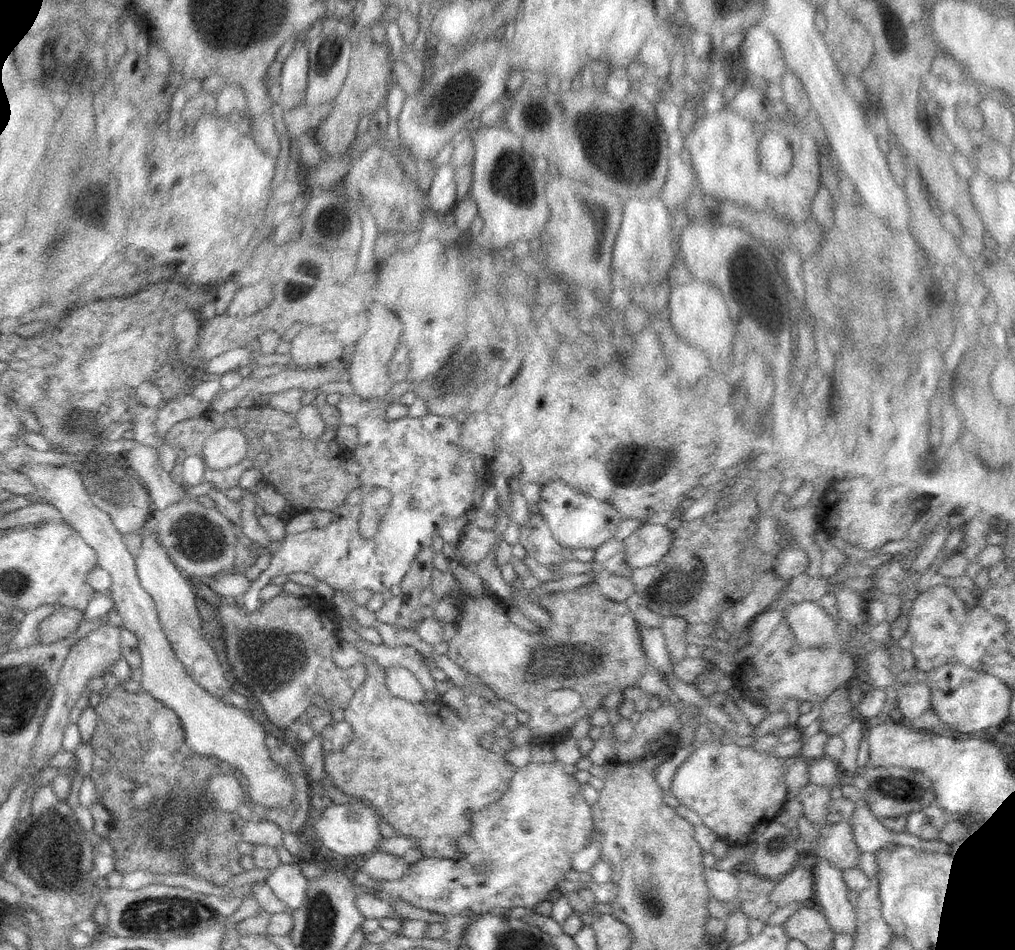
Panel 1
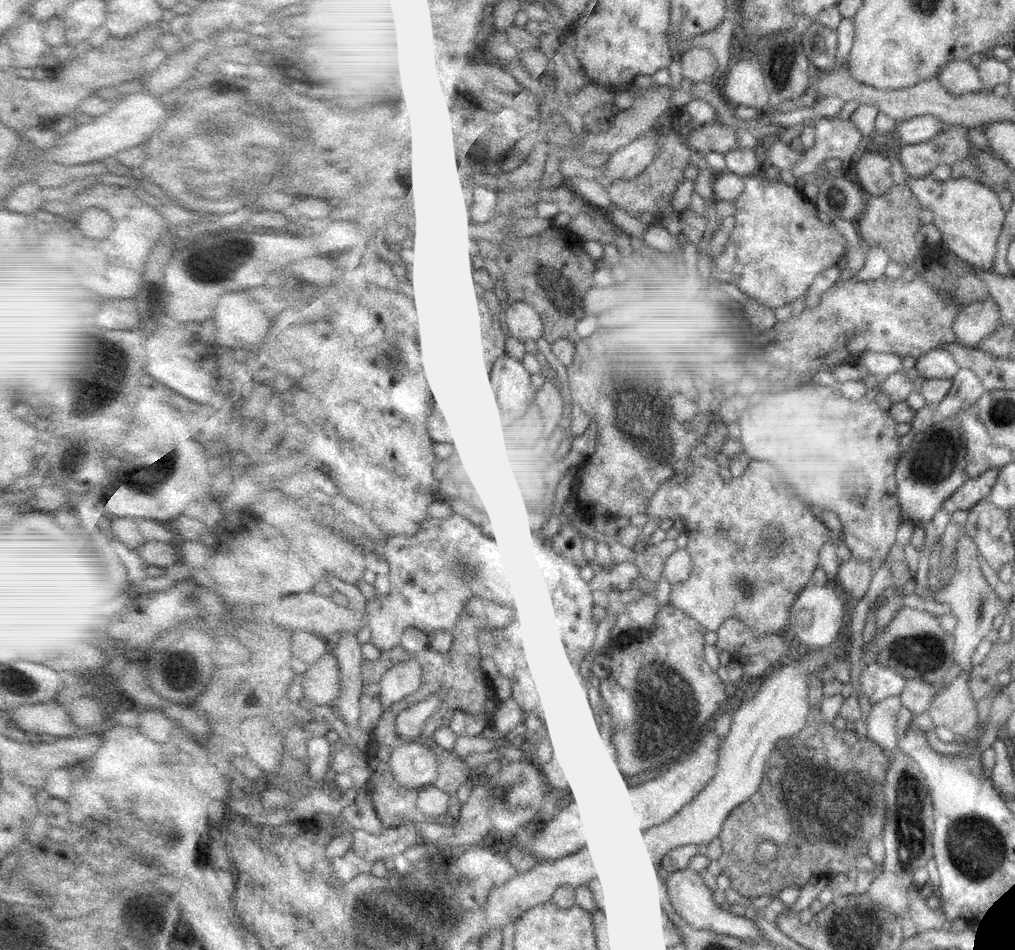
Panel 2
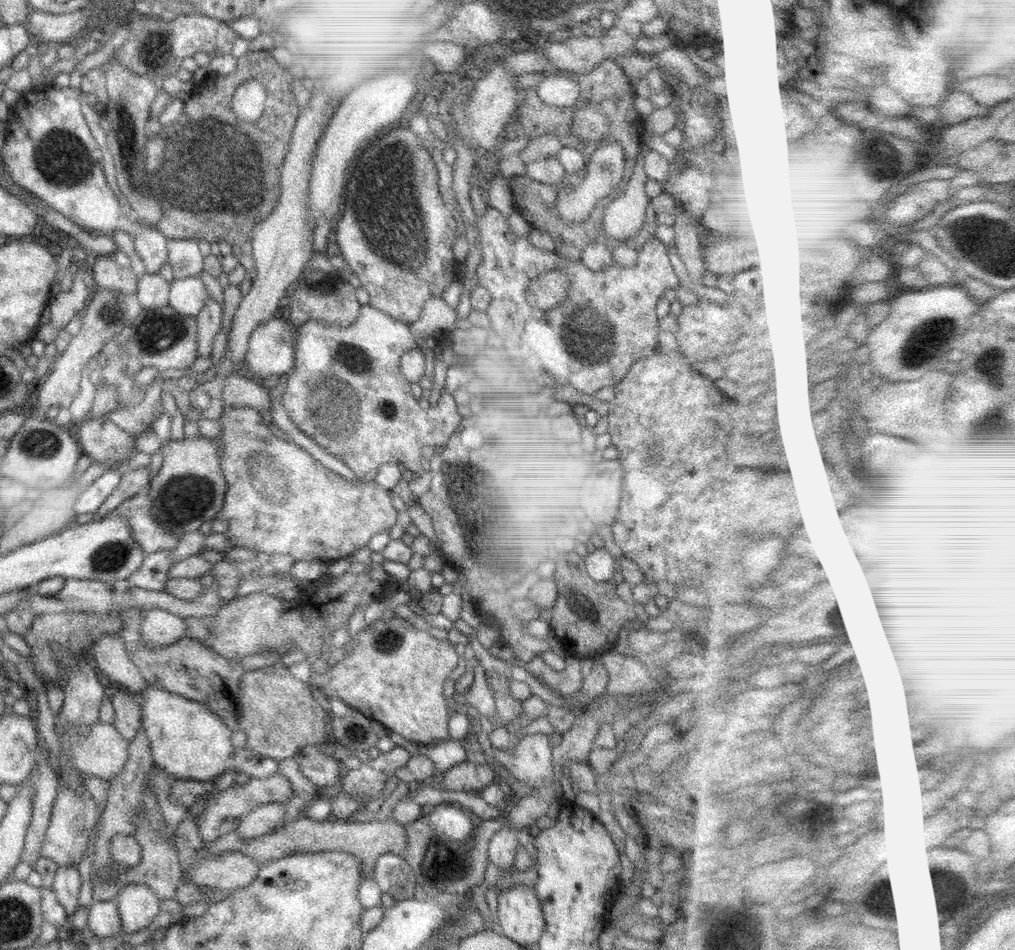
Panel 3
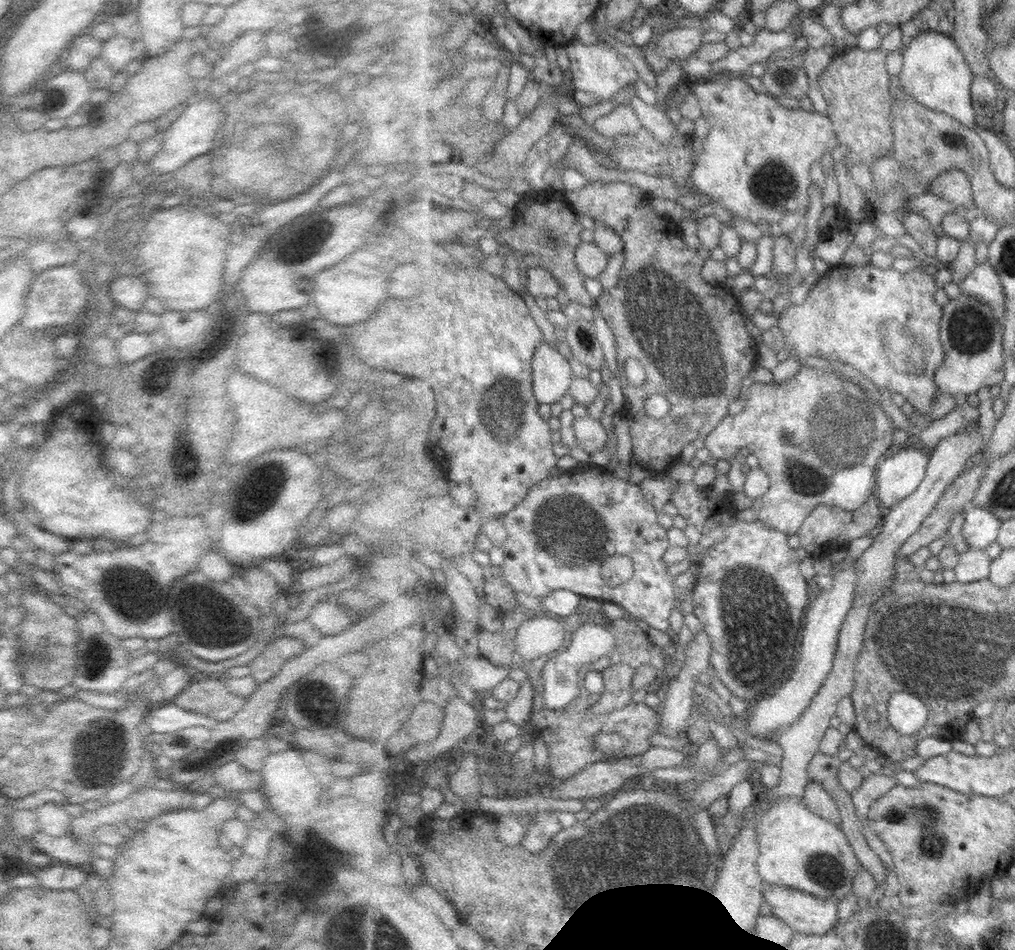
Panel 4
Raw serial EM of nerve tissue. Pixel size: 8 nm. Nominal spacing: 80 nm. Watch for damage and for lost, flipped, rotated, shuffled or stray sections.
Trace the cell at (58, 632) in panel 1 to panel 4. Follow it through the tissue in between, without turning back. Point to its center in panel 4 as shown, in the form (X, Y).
(818, 800)

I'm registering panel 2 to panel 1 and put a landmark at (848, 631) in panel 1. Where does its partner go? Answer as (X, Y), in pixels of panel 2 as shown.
(624, 135)

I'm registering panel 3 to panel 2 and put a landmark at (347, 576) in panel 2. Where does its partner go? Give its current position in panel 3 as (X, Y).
(696, 303)

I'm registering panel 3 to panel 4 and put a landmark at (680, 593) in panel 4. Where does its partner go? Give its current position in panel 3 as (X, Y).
(476, 249)

